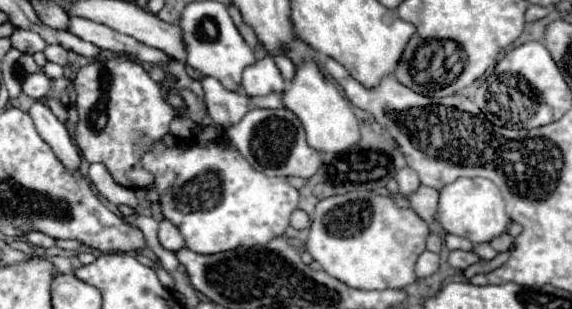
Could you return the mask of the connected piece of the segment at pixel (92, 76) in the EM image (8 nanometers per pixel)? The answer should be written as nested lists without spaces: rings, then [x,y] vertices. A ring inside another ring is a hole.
[[[114,58],[106,60],[102,66],[102,60],[96,60],[88,66],[84,66],[76,78],[76,108],[78,108],[78,124],[76,124],[76,144],[82,150],[82,156],[88,162],[102,162],[114,180],[124,188],[148,188],[154,184],[154,174],[148,172],[142,166],[142,156],[154,148],[156,142],[160,142],[162,136],[168,134],[170,122],[176,118],[176,110],[166,102],[160,84],[156,84],[142,64],[126,60],[126,58]]]

